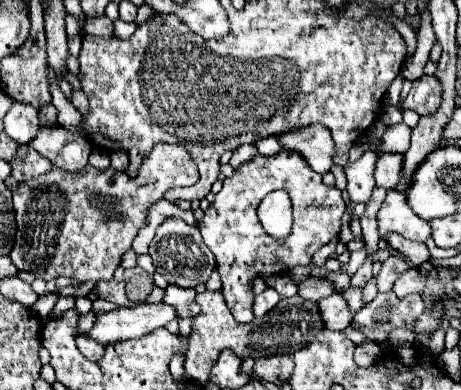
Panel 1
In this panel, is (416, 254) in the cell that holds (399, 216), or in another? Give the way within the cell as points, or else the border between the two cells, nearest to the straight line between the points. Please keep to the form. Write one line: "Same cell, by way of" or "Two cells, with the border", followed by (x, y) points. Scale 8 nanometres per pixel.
Two cells, with the border (387, 242), (388, 237), (390, 237), (390, 235), (398, 234), (410, 241), (425, 243)

